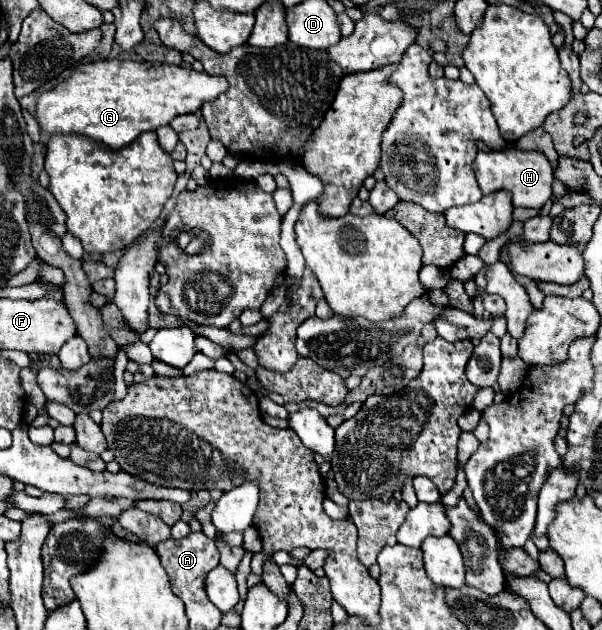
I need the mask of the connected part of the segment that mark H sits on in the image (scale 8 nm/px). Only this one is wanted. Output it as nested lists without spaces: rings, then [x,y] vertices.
[[[518,148],[498,152],[478,152],[474,160],[474,172],[484,194],[492,194],[496,190],[510,190],[514,206],[542,208],[552,198],[554,168],[550,166],[550,162],[542,152],[526,152]]]

